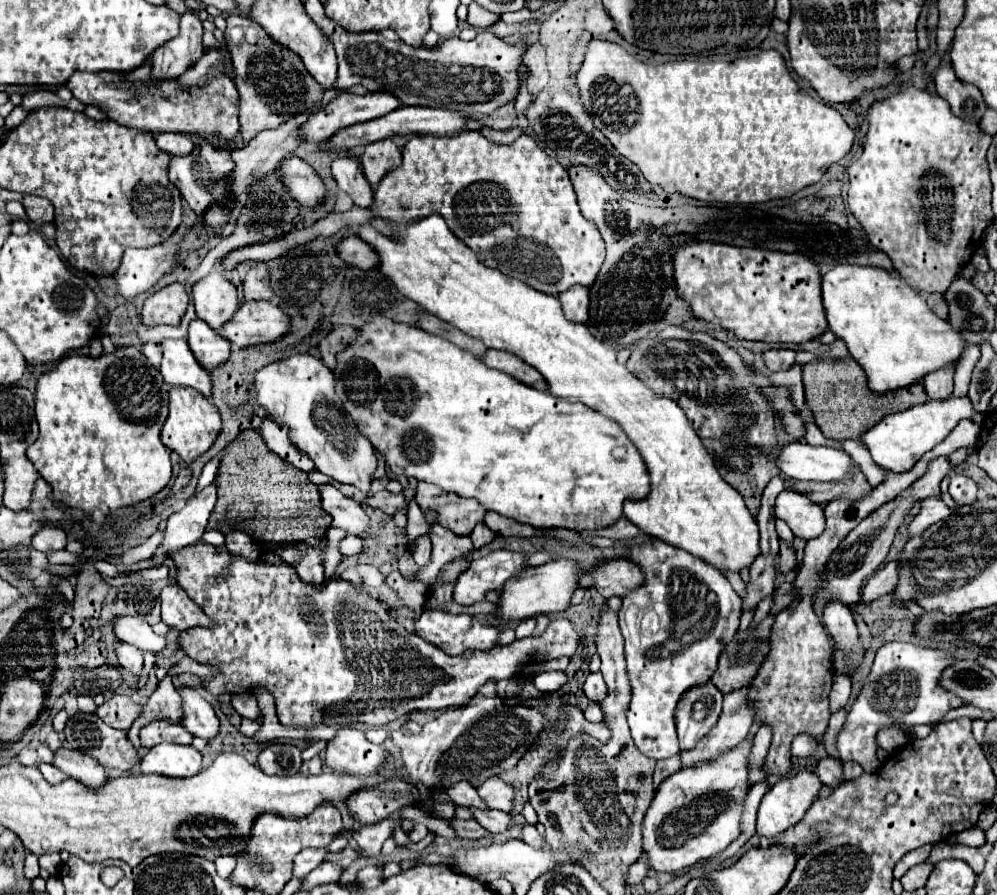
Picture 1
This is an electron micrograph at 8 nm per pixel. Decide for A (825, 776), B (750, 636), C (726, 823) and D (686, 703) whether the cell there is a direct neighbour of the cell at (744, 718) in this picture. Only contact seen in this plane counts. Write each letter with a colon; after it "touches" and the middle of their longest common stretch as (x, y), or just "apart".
A: apart
B: touches (736, 689)
C: touches (715, 759)
D: touches (711, 729)

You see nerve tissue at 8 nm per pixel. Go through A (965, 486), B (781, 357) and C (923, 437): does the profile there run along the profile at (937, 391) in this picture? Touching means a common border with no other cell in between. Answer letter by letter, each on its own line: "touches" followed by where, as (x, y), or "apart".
A: apart
B: apart
C: touches (939, 399)

